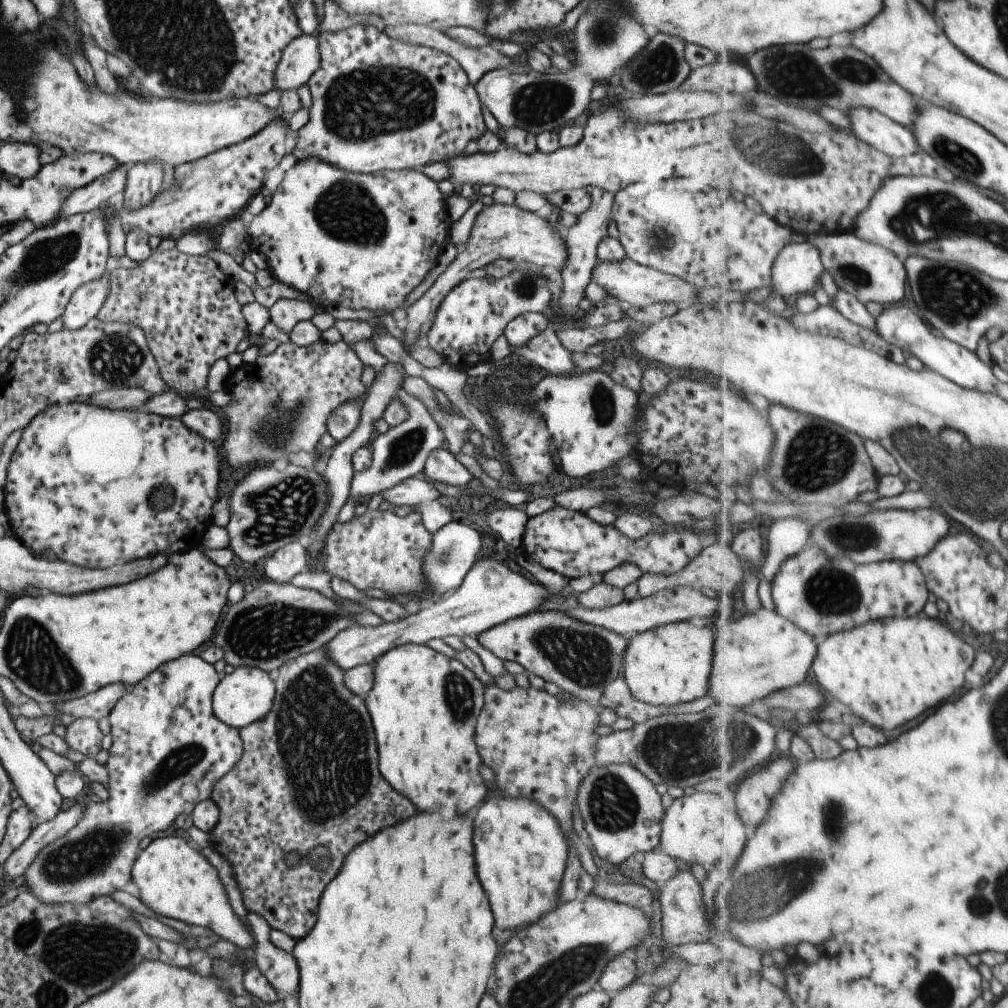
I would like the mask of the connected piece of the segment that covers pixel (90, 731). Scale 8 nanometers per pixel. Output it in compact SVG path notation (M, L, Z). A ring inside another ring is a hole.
M74 719L64 726L64 729L62 739L69 749L90 755L92 758L99 752L102 734L97 727L96 720Z

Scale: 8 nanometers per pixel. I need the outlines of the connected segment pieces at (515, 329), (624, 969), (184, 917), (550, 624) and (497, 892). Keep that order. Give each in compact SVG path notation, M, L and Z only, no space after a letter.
M523 313L512 318L505 325L502 334L506 338L509 349L516 349L543 331L547 324L549 324L548 313Z
M621 953L617 957L614 957L611 962L607 963L597 983L601 986L601 991L612 995L629 986L634 976L634 960L627 958L627 956Z
M163 836L151 840L135 857L130 877L138 888L138 899L154 914L209 928L217 936L231 940L240 950L255 946L252 933L239 924L238 917L231 912L215 869L183 838Z
M531 611L492 626L476 636L479 646L499 660L517 662L528 673L555 684L564 694L597 704L605 686L615 680L622 666L626 640L603 627L575 621L565 611Z
M489 798L477 810L473 826L475 868L493 912L493 928L521 930L557 908L567 843L557 822L541 806L525 798Z

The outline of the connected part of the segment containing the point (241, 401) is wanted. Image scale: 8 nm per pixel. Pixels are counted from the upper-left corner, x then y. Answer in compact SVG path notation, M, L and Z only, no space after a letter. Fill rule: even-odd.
M343 339L335 343L327 343L326 341L319 340L310 344L306 347L300 347L294 345L291 341L276 343L276 347L271 350L271 354L267 357L257 356L256 360L252 364L241 364L238 368L231 371L229 376L224 380L222 388L225 388L230 396L235 400L230 406L221 408L225 414L223 419L223 436L224 440L219 442L221 456L223 456L223 461L227 461L232 468L241 468L244 472L254 466L263 466L265 463L269 464L275 462L278 458L293 457L298 451L313 452L314 458L321 455L322 449L317 445L317 441L320 435L322 435L325 430L325 421L328 417L329 412L333 410L333 406L341 404L343 401L352 401L353 399L363 399L365 396L365 390L368 388L368 383L364 384L360 381L360 374L362 371L362 364L355 351L351 348L350 344L347 344Z

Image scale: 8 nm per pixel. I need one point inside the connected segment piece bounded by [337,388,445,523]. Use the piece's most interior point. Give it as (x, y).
(400, 452)

